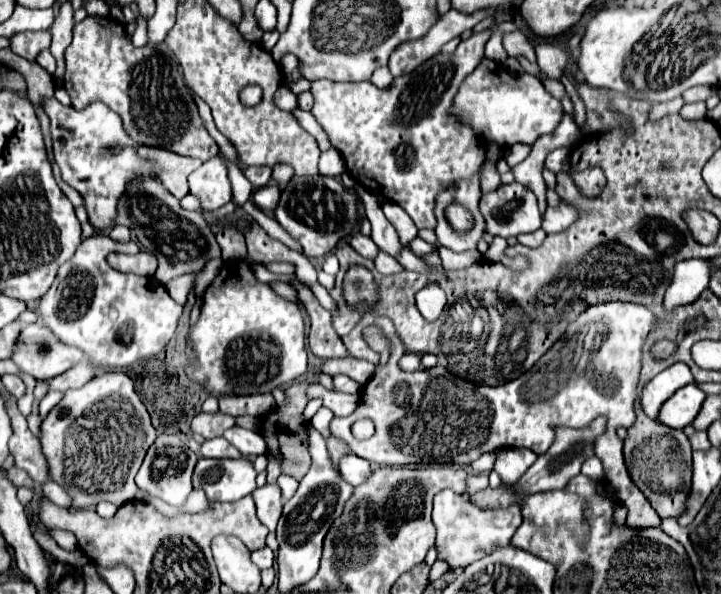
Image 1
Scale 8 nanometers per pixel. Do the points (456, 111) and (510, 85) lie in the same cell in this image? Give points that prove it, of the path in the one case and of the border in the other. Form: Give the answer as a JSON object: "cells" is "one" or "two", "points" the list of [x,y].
{"cells":"one","points":[[497,100]]}

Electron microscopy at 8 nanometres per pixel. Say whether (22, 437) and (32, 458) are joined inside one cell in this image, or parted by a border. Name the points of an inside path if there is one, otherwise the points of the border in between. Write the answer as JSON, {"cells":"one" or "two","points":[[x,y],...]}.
{"cells":"one","points":[[25,448]]}

